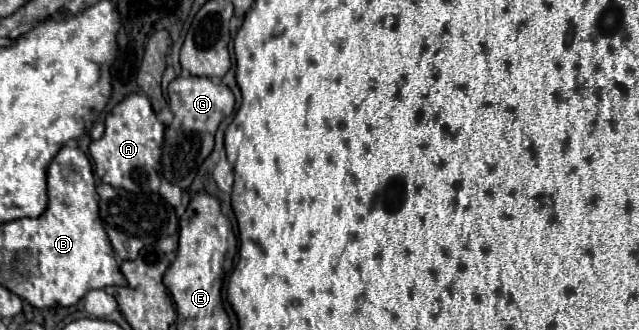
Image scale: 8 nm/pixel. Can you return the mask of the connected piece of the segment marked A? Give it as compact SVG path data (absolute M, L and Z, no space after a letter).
M131 93L117 103L105 117L105 133L99 141L91 141L89 153L95 163L97 177L113 187L123 187L133 193L159 189L159 163L165 125L155 117L151 101L143 93Z

